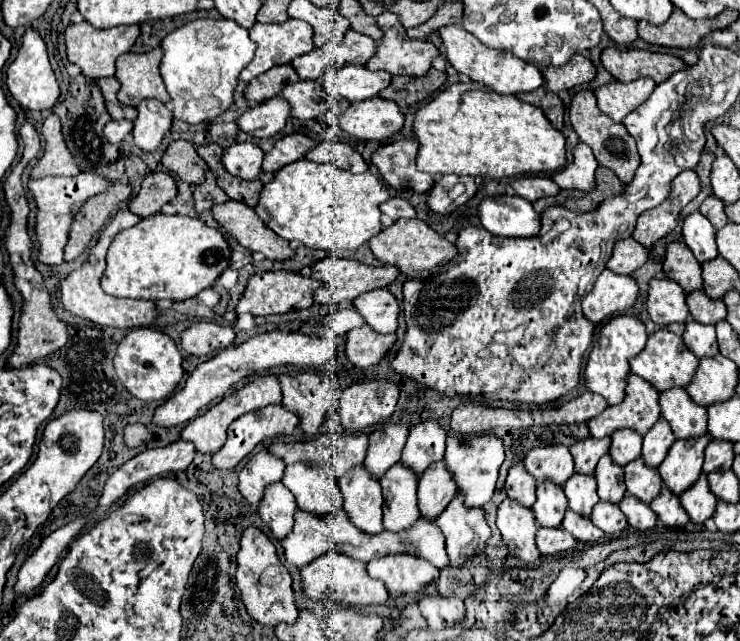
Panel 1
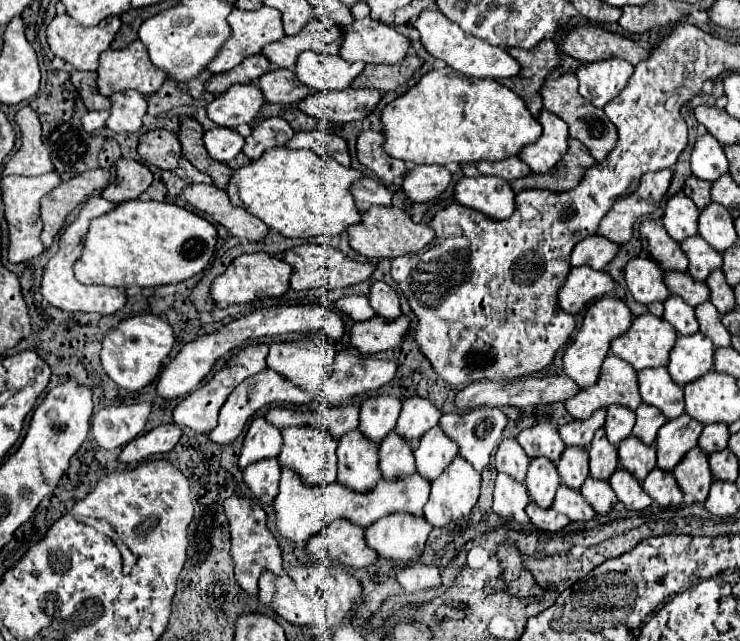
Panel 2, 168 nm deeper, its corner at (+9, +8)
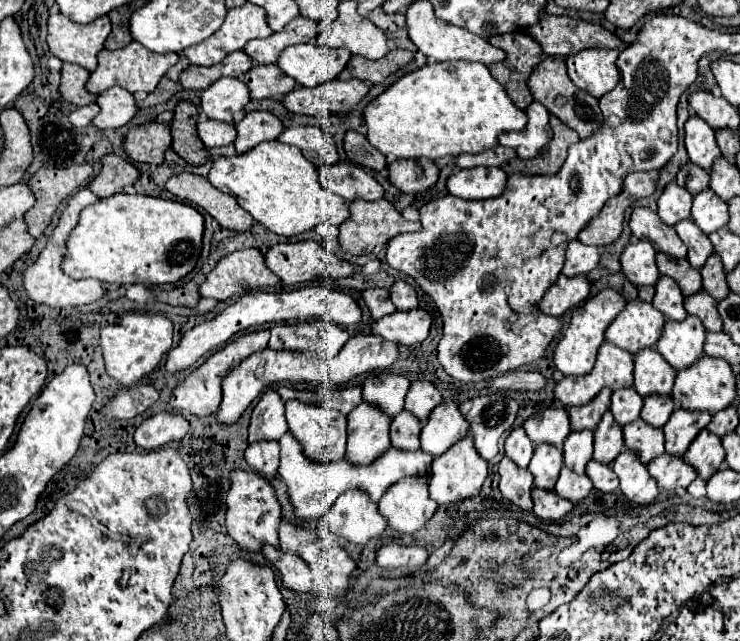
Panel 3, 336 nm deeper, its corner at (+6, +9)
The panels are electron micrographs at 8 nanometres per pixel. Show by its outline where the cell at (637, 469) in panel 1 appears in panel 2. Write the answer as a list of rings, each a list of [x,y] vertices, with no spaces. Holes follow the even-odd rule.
[[[627,436],[619,444],[619,464],[627,468],[639,482],[655,468],[655,446],[647,446],[639,442],[635,436]]]

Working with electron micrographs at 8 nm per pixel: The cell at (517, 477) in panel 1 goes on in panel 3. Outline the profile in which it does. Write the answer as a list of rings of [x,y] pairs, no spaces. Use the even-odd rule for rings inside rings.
[[[522,427],[514,429],[506,439],[506,457],[510,457],[518,467],[526,469],[532,459],[532,453],[534,453],[534,445],[526,437],[524,429]]]

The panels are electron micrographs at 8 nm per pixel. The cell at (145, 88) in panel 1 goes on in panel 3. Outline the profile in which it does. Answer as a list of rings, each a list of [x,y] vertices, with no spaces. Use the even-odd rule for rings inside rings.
[[[132,41],[130,45],[122,47],[122,49],[116,49],[116,51],[108,51],[108,49],[102,49],[98,53],[98,69],[90,75],[90,81],[86,85],[86,89],[94,95],[100,95],[104,93],[106,89],[114,87],[114,85],[120,85],[124,89],[128,89],[130,93],[138,93],[138,91],[146,91],[146,93],[152,93],[160,79],[168,73],[170,67],[174,67],[178,63],[178,55],[174,53],[168,53],[168,55],[160,55],[160,53],[150,53],[146,47],[138,45],[138,41]]]

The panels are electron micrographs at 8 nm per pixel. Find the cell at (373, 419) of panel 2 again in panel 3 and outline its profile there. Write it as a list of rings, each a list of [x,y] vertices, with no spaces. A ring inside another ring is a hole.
[[[380,373],[378,377],[368,377],[362,385],[364,401],[378,407],[386,417],[396,417],[404,409],[404,397],[408,393],[410,381],[402,375]]]

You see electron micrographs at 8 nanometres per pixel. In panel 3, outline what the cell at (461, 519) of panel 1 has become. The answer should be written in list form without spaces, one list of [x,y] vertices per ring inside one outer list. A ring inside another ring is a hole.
[[[470,435],[458,441],[458,445],[452,445],[448,453],[442,457],[436,457],[432,463],[432,479],[430,479],[430,499],[438,505],[454,505],[464,499],[478,497],[482,483],[488,477],[488,463],[476,457],[474,443],[470,441]]]

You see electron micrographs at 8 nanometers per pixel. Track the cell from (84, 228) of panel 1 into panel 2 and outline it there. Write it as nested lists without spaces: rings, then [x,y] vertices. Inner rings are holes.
[[[103,168],[81,172],[69,180],[63,180],[51,194],[45,194],[41,198],[41,242],[45,248],[51,246],[53,238],[63,228],[67,214],[77,208],[81,202],[85,202],[89,196],[99,194],[109,184],[109,172]]]

